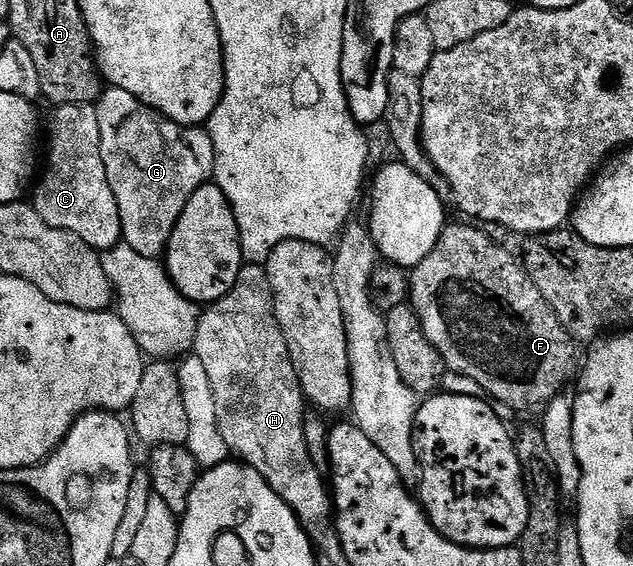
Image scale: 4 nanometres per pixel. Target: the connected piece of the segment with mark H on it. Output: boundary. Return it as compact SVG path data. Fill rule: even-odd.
M243 266L240 277L236 277L236 285L232 285L230 292L224 297L217 299L214 303L209 304L209 306L201 312L198 328L196 329L196 341L194 342L193 354L200 361L200 365L204 365L204 369L208 373L208 381L212 381L212 393L216 397L216 419L220 425L220 435L224 437L224 441L228 445L231 456L237 457L241 462L245 463L246 466L251 467L262 480L268 481L270 488L278 494L278 498L285 501L286 506L292 509L292 513L295 517L305 526L315 548L325 548L322 546L325 545L326 539L333 540L336 535L334 528L336 523L334 500L327 480L326 483L322 480L325 479L323 472L318 471L316 465L312 465L312 457L308 457L308 441L304 441L304 421L306 420L308 404L305 397L302 396L300 377L296 377L296 369L292 365L290 350L284 341L284 333L276 321L274 294L272 293L272 285L268 281L268 273L266 272L265 266Z

